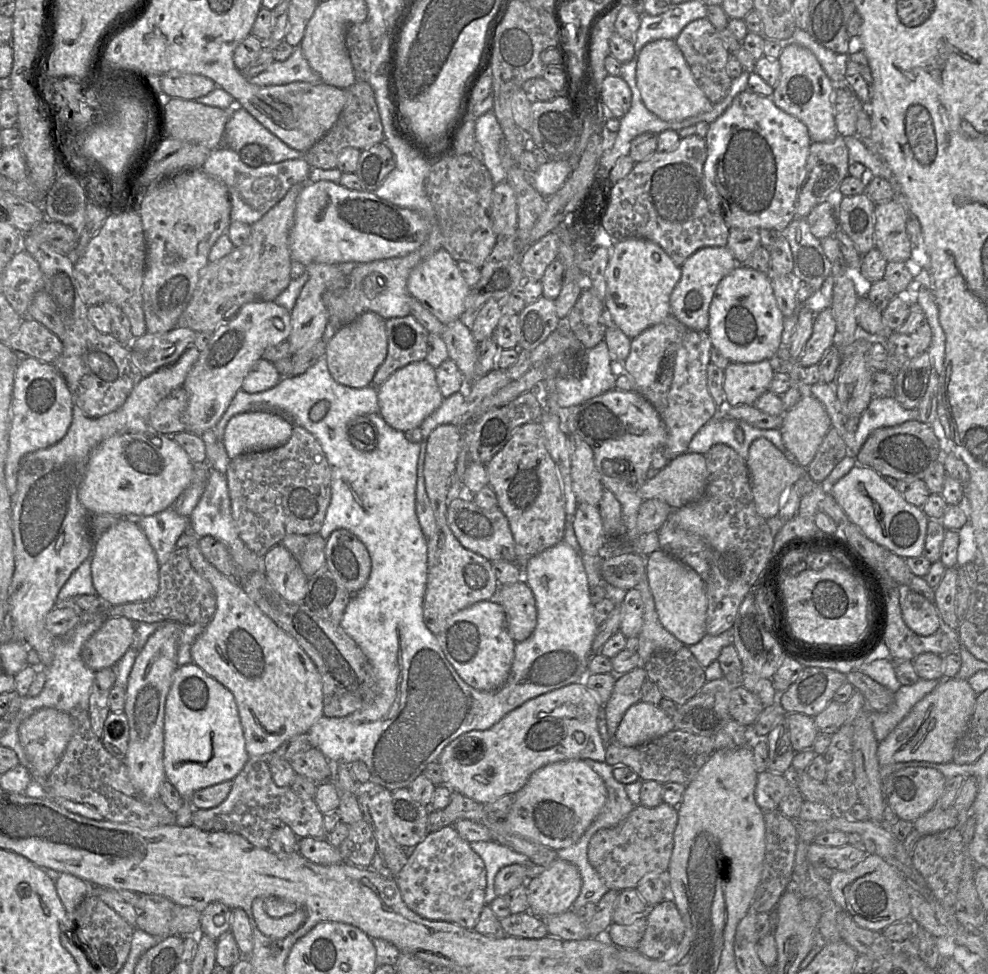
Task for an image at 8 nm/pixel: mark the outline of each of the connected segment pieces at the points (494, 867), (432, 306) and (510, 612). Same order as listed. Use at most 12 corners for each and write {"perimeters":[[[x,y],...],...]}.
{"perimeters":[[[494,841],[470,843],[483,860],[485,905],[497,897],[494,880],[501,868],[530,865],[530,859]],[[443,248],[411,270],[411,296],[443,325],[470,289]],[[524,580],[499,584],[490,600],[504,608],[516,643],[537,624],[534,595]]]}

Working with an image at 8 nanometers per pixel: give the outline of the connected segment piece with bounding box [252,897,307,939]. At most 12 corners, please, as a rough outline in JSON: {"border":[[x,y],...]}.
{"border":[[263,898],[252,902],[259,930],[282,939],[306,920],[302,906],[289,915],[271,917],[263,908]]}

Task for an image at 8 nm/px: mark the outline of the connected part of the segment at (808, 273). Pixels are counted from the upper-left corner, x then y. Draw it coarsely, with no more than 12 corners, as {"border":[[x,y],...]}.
{"border":[[806,217],[781,233],[795,280],[819,291],[831,274],[821,241]]}

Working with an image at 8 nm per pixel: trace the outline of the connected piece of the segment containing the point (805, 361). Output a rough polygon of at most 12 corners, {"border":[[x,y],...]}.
{"border":[[829,306],[815,314],[798,362],[819,364],[833,345],[836,322]]}

